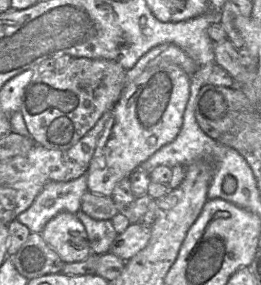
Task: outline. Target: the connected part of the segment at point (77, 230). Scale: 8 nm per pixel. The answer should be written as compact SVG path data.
M59 213L40 235L65 263L81 262L92 254L88 234L76 214Z

